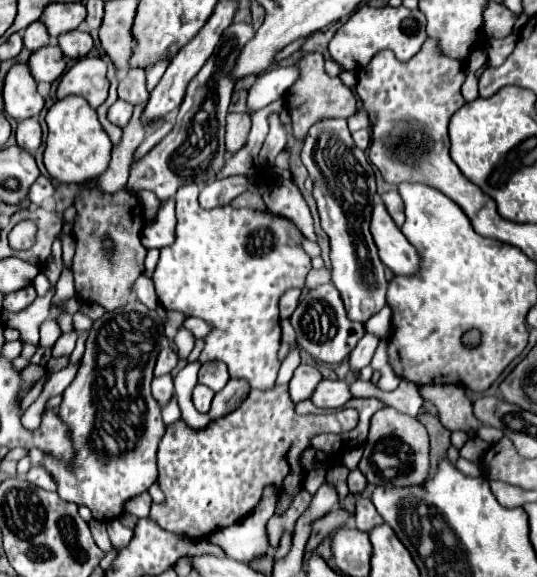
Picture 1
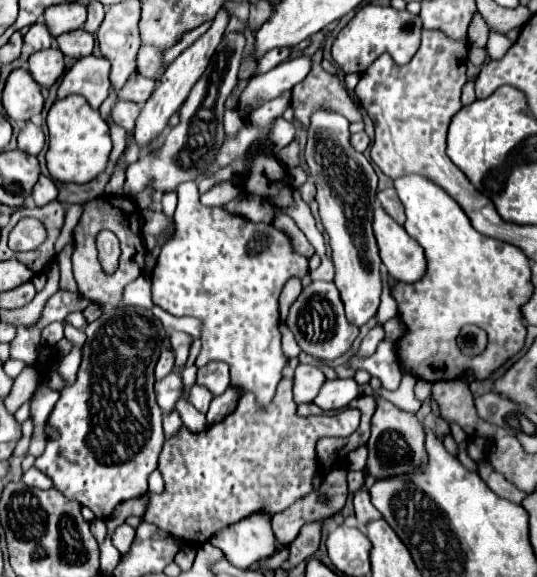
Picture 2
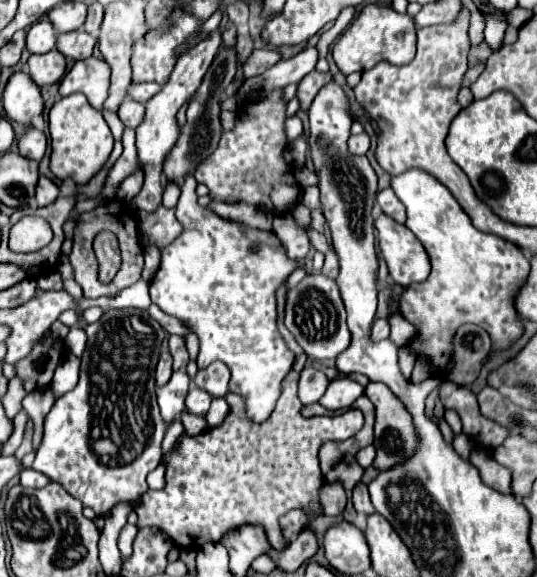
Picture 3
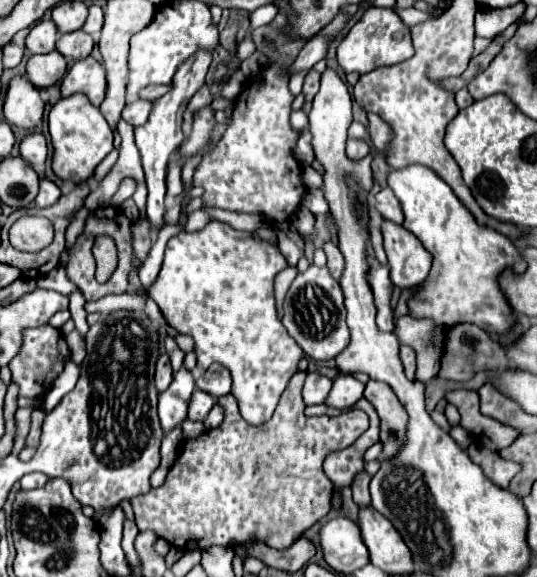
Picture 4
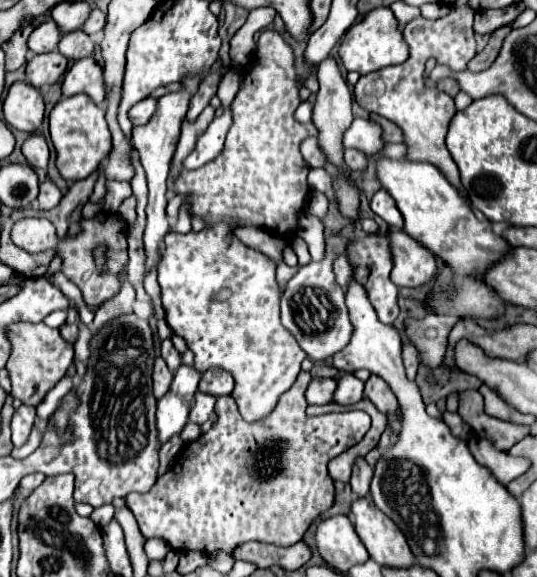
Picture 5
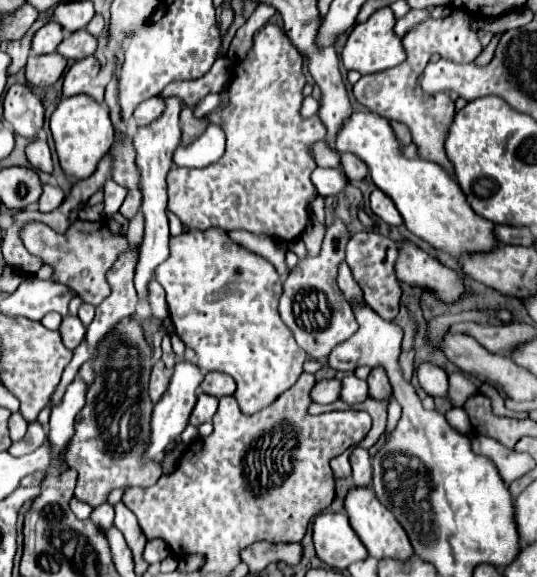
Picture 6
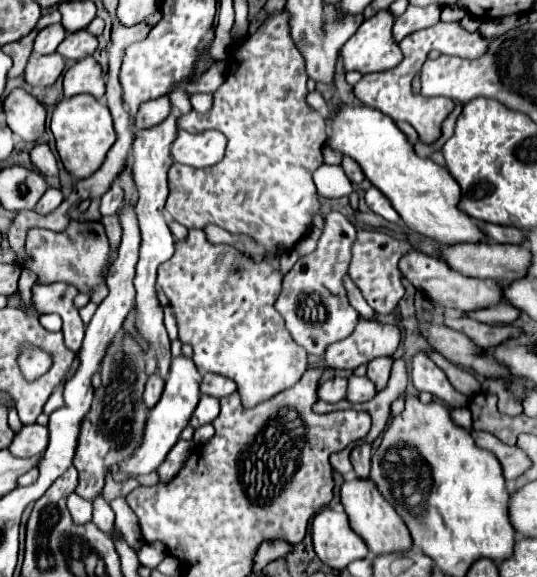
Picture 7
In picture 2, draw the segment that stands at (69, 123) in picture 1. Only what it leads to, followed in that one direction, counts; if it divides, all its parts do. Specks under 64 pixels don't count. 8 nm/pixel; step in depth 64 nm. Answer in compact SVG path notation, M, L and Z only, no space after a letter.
M72 94L62 100L56 100L48 112L46 124L50 130L46 162L48 162L50 174L56 180L86 184L106 168L110 150L112 150L110 128L102 120L100 112L90 108L90 104L86 102L84 96Z

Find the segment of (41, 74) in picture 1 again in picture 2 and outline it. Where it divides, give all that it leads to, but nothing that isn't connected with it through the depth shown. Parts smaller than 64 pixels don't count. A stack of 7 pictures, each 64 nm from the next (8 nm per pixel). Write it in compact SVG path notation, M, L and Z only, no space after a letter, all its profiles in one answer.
M58 48L34 52L28 64L30 64L32 78L46 88L50 88L64 74L64 54Z

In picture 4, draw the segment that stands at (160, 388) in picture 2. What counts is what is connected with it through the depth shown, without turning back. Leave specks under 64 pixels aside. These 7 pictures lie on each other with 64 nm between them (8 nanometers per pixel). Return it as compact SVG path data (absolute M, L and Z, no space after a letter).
M180 368L174 374L170 388L158 396L158 400L160 400L160 424L164 428L164 434L178 428L186 420L188 404L190 404L194 390L196 390L196 382L194 382L192 372L186 368Z

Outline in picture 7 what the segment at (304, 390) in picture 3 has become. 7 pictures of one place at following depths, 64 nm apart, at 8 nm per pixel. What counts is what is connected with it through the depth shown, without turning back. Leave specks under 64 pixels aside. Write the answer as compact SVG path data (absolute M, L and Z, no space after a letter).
M336 376L336 378L320 384L318 398L324 402L338 402L338 400L346 398L346 390L348 390L348 380Z

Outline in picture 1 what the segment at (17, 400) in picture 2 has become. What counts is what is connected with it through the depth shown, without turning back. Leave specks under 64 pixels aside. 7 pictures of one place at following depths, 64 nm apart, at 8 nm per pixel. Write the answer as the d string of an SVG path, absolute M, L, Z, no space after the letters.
M28 364L24 370L22 370L22 390L20 390L20 400L32 390L32 386L44 376L46 372L46 366L36 366L36 364Z

